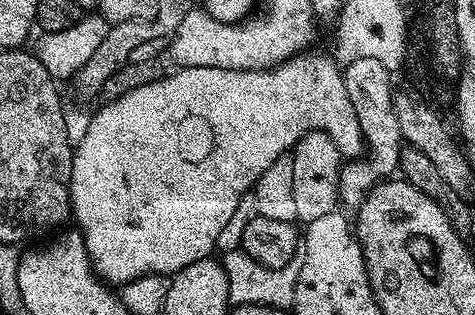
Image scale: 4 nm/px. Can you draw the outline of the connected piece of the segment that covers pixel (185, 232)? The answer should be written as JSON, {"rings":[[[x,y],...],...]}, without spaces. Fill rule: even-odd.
{"rings":[[[315,49],[307,50],[305,53],[299,53],[290,59],[286,59],[282,63],[277,63],[274,67],[269,67],[267,71],[241,71],[240,69],[208,69],[207,67],[183,67],[181,69],[174,69],[174,72],[163,74],[161,79],[152,81],[152,85],[140,85],[140,89],[132,89],[132,93],[124,93],[124,97],[119,99],[111,99],[103,102],[102,108],[95,113],[90,119],[90,124],[86,127],[86,132],[82,135],[82,140],[77,140],[74,147],[74,160],[72,161],[72,181],[70,182],[70,209],[72,212],[72,219],[75,223],[77,230],[82,232],[82,235],[86,239],[86,252],[90,254],[90,264],[94,266],[94,271],[98,275],[99,279],[105,281],[110,285],[121,285],[123,283],[131,283],[133,279],[139,279],[145,275],[164,275],[167,277],[173,277],[178,274],[179,271],[183,271],[188,265],[192,265],[196,261],[201,259],[211,258],[215,254],[214,242],[216,244],[223,238],[225,233],[225,226],[228,225],[228,221],[231,220],[232,215],[237,211],[237,203],[242,197],[249,191],[254,190],[256,181],[260,181],[260,177],[264,174],[268,168],[271,167],[272,161],[276,161],[281,155],[287,154],[302,138],[309,136],[316,131],[323,131],[328,137],[332,137],[335,148],[343,160],[350,159],[349,161],[357,161],[363,158],[364,155],[364,140],[362,138],[362,130],[360,129],[360,121],[356,117],[356,109],[352,109],[352,97],[348,97],[348,89],[344,89],[344,81],[342,80],[342,71],[339,64],[336,62],[333,54],[326,53],[321,55],[320,52],[314,51]]]}

